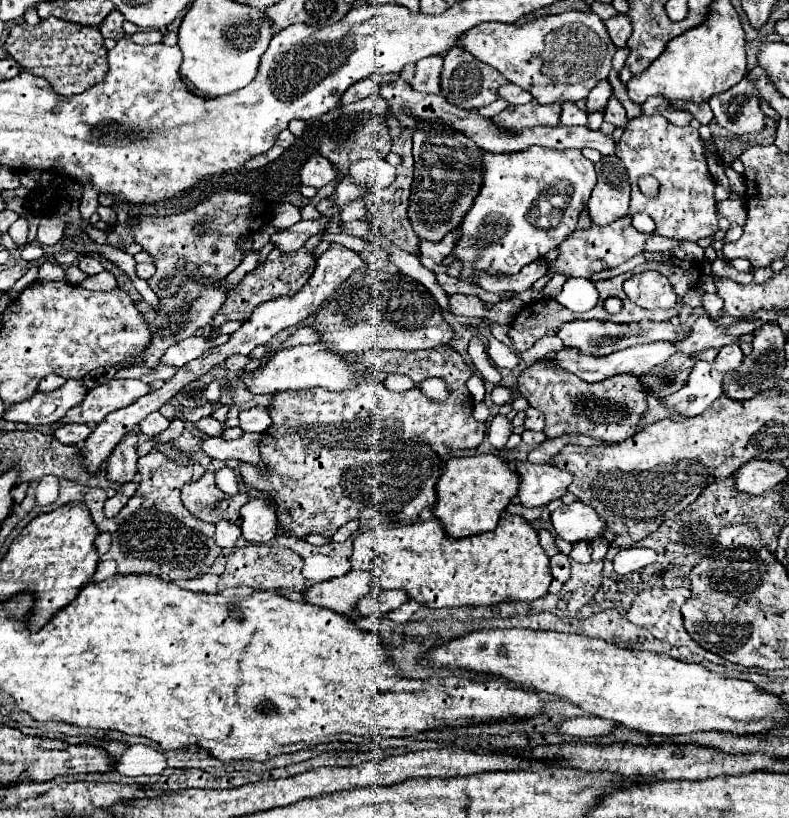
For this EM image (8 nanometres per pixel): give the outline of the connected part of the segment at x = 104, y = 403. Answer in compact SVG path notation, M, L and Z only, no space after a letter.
M111 379L95 389L91 389L83 401L75 407L71 407L57 423L55 427L61 427L65 423L101 423L111 411L123 409L131 403L135 403L139 397L149 393L149 385L135 379Z

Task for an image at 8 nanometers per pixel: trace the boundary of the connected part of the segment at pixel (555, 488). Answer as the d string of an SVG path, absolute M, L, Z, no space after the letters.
M517 461L517 473L521 475L519 501L525 507L543 507L553 499L563 497L573 475L555 465L535 465L529 461Z

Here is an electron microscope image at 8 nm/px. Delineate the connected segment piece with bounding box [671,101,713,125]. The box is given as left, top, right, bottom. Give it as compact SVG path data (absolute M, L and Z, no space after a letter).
M673 101L671 103L675 109L683 109L683 111L689 111L693 115L693 119L697 119L699 123L703 125L709 125L711 119L713 119L713 111L709 107L709 103L689 103L689 101Z

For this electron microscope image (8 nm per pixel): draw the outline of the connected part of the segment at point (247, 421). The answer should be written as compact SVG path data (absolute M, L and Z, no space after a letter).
M255 405L251 409L241 411L239 415L239 427L249 433L265 433L271 427L273 419L269 415L267 405Z

